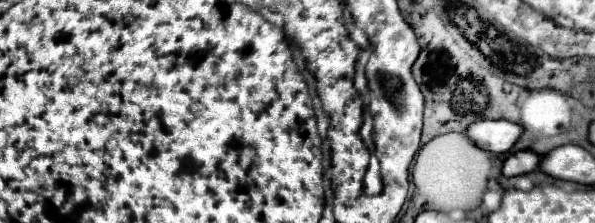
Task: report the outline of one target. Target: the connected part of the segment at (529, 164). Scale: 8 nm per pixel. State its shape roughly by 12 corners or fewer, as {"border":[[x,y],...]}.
{"border":[[532,151],[512,153],[502,175],[516,177],[536,171],[542,157]]}

